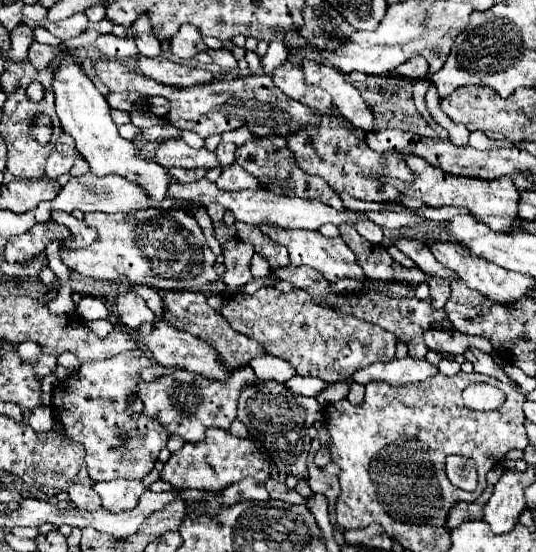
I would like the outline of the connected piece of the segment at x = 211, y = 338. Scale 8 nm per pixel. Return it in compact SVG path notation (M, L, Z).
M166 291L164 293L164 321L168 321L170 325L174 325L176 329L180 331L188 331L204 341L208 341L210 345L214 345L220 353L220 357L224 359L224 363L230 367L230 369L238 369L238 367L246 367L248 361L256 355L260 355L260 345L242 335L242 333L236 333L228 321L208 305L206 297L202 293L192 293L192 291Z

